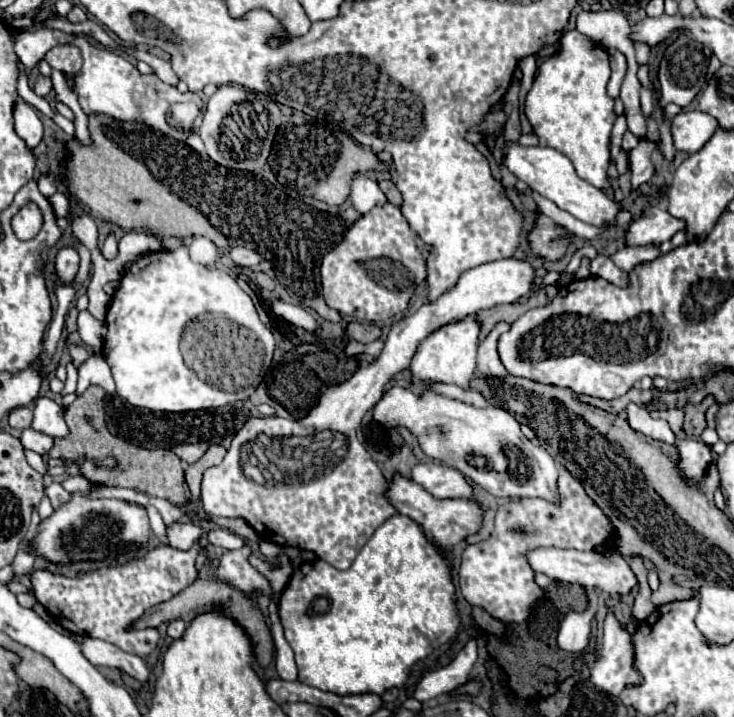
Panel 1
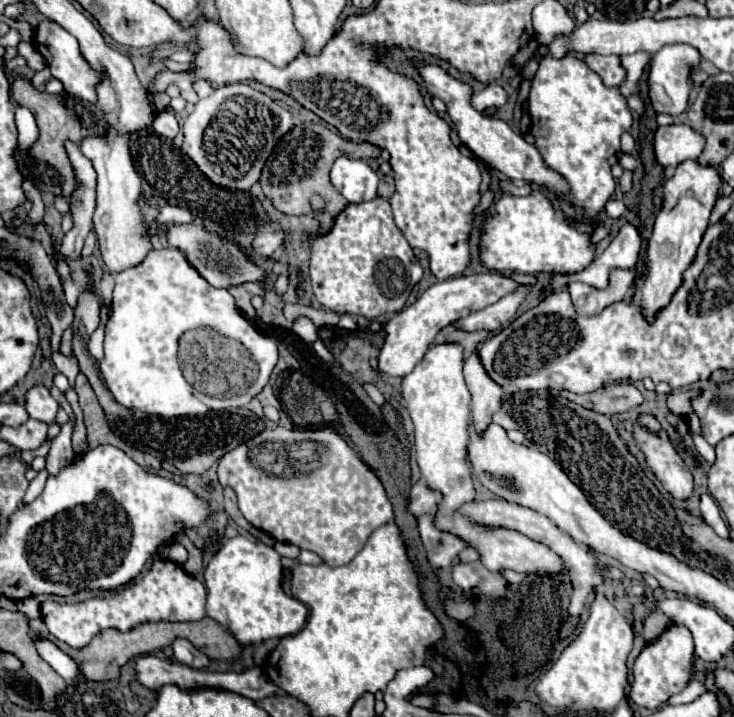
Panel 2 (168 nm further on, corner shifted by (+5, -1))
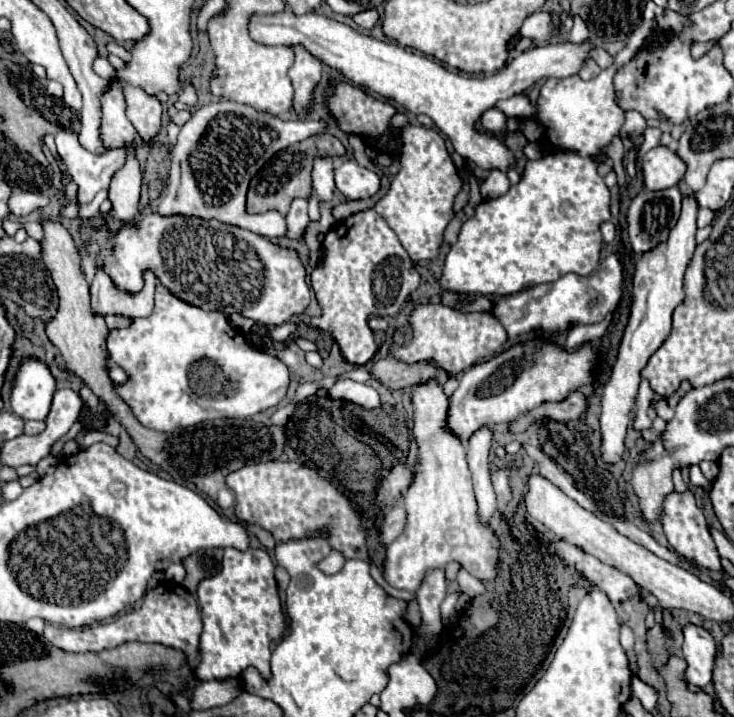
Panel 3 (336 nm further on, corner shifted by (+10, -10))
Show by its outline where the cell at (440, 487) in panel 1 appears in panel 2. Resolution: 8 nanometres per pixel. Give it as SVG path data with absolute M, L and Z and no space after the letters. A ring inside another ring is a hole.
M419 478L409 494L409 512L419 518L425 512L431 512L437 508L437 504L443 500L443 494L439 490L433 490L423 478Z

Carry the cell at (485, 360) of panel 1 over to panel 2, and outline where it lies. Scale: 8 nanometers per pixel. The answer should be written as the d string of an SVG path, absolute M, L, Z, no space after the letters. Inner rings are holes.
M473 352L465 360L465 382L469 386L469 392L473 396L471 400L471 418L477 430L485 430L485 426L491 422L491 414L501 408L503 388L491 380L491 376L485 372L479 354Z

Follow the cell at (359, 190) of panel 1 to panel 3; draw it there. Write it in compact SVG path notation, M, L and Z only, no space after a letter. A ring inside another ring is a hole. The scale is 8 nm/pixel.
M346 159L342 167L336 167L336 187L346 195L346 199L368 199L380 189L380 177L366 167L360 167L354 159Z

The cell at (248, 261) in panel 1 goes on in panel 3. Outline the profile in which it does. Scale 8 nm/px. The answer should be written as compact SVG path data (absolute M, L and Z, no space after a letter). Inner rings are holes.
M294 199L286 219L288 219L288 235L286 237L294 239L294 237L302 235L302 231L310 223L310 217L308 217L308 199Z

